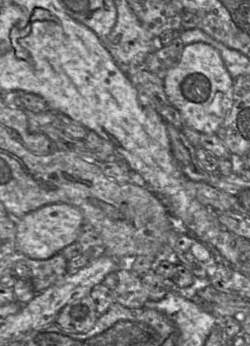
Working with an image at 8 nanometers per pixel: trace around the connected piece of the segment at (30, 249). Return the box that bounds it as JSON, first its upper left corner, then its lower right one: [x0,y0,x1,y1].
[16,203,84,260]

